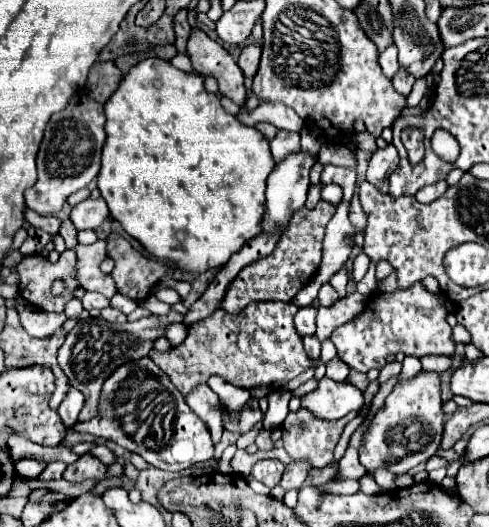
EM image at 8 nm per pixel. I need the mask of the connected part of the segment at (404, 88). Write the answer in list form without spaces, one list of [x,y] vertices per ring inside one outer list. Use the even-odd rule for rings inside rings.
[[[399,69],[395,75],[393,75],[393,87],[397,93],[403,93],[403,95],[409,95],[413,83],[415,83],[415,77],[411,77],[411,73],[407,73],[407,69]]]

